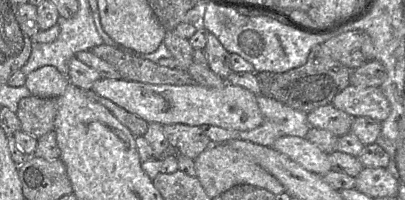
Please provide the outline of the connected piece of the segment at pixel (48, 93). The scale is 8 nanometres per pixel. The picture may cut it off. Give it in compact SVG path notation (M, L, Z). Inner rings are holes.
M51 65L32 71L25 79L25 86L31 94L40 98L58 98L69 83L69 77L65 77Z

